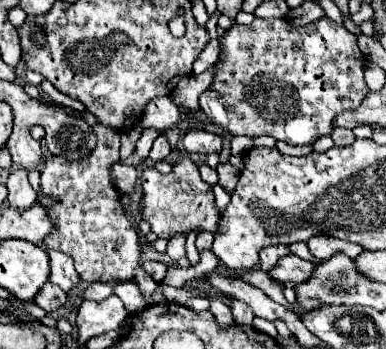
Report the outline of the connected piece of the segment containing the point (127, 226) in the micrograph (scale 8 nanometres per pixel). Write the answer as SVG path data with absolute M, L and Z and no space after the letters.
M95 125L97 147L91 157L81 161L65 161L64 157L53 157L45 162L41 171L37 205L49 211L49 219L55 231L45 237L47 249L63 251L75 261L75 269L83 281L93 283L117 283L135 281L143 297L149 301L157 283L141 267L141 241L137 231L125 217L123 201L117 187L111 181L111 165L119 161L119 133L105 125Z

